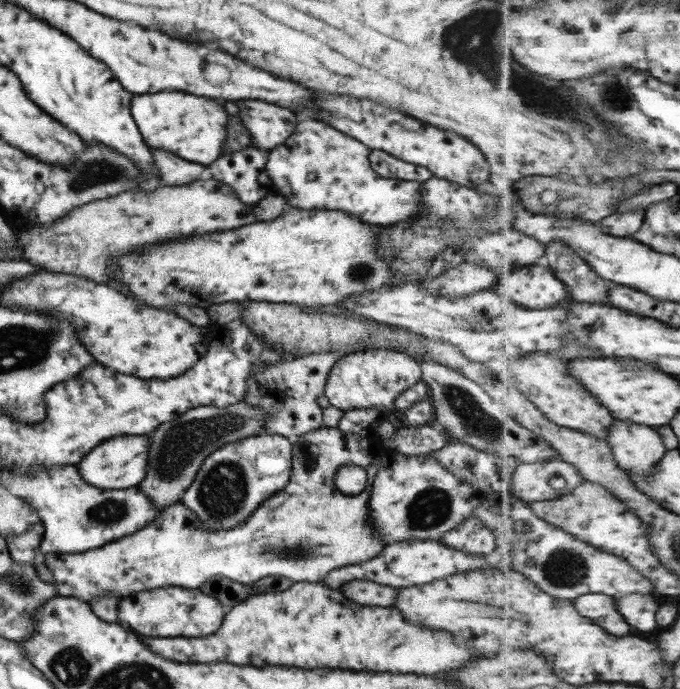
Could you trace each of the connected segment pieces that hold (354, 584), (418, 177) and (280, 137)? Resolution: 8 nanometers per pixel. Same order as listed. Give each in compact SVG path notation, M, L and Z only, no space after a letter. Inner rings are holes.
M351 580L351 582L345 582L340 588L345 598L365 606L391 606L397 594L397 588L379 586L367 580Z
M368 150L368 161L371 170L374 170L381 178L395 178L423 183L432 178L432 174L424 166L415 166L408 162L401 162L390 154L381 150Z
M237 100L229 104L237 108L235 114L247 128L255 148L269 151L279 146L295 128L295 116L285 108L259 100Z

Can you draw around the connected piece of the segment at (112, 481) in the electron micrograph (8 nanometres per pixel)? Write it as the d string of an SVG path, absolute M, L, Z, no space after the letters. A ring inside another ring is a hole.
M123 435L95 446L89 454L85 454L76 463L81 480L103 490L121 490L135 487L145 476L145 460L147 460L148 437L145 435Z

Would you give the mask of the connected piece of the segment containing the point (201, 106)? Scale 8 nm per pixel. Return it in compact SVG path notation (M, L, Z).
M185 92L141 94L131 98L131 116L148 148L159 148L205 167L221 154L227 114L213 100Z

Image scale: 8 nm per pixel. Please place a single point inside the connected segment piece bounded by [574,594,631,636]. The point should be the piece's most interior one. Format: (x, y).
(602, 608)

